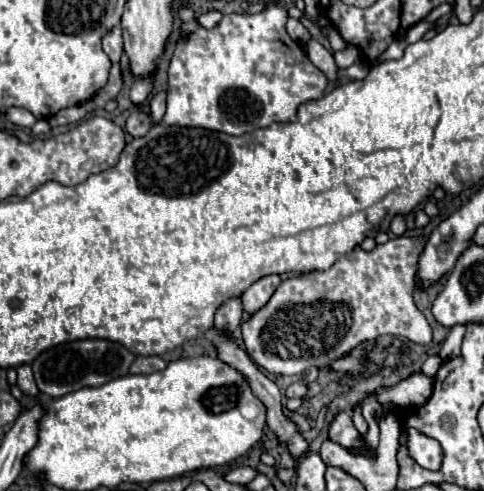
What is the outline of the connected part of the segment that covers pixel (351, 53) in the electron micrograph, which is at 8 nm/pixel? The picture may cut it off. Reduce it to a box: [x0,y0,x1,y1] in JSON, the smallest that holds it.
[334,44,360,70]

